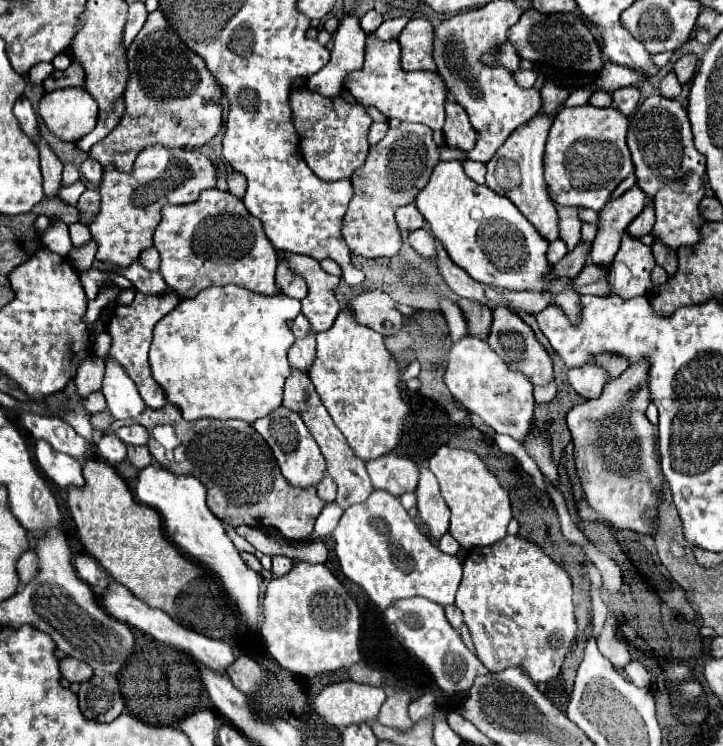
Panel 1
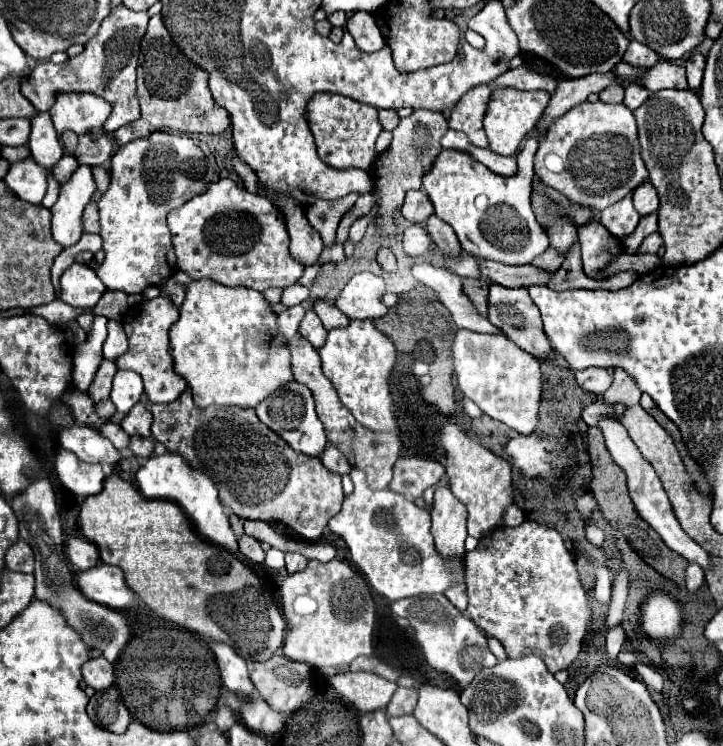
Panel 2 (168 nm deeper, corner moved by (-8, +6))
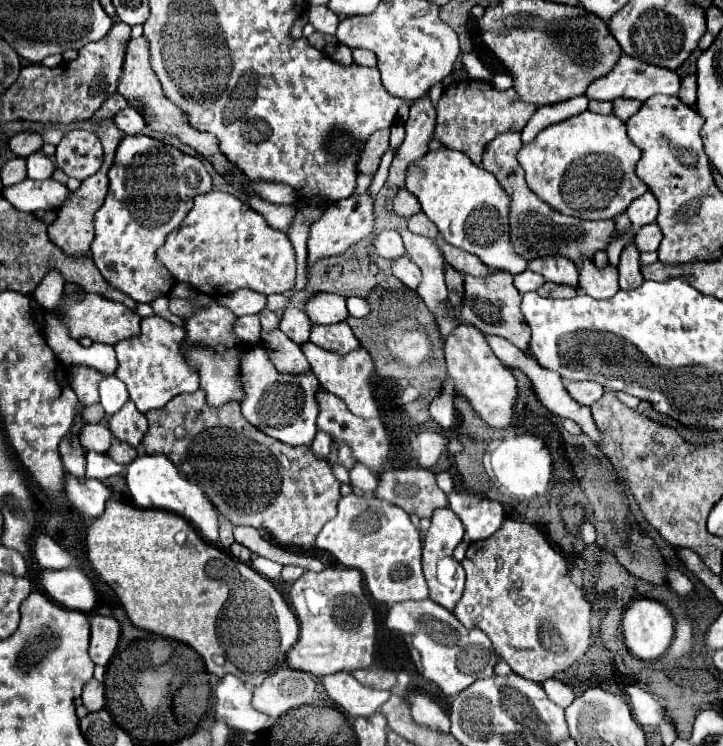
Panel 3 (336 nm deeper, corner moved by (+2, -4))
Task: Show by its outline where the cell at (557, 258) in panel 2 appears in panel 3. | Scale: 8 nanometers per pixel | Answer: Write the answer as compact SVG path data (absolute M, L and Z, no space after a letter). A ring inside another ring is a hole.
M523 271L519 275L515 275L515 287L519 289L519 293L527 293L527 291L537 291L541 285L545 283L545 279L533 271Z

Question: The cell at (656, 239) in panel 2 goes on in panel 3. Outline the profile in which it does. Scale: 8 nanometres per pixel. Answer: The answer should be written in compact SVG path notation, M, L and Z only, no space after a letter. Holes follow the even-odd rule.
M655 223L653 225L643 225L641 229L637 229L635 247L639 251L657 251L661 239L663 239L663 233Z

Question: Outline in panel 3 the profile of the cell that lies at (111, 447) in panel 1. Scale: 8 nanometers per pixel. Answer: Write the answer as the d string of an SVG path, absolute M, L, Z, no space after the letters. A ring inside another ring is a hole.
M85 423L79 431L79 443L85 451L107 453L111 439L111 431L103 423Z

